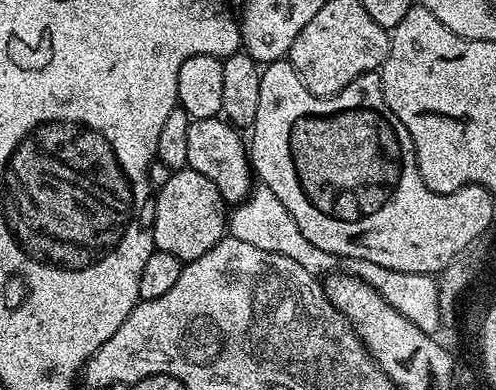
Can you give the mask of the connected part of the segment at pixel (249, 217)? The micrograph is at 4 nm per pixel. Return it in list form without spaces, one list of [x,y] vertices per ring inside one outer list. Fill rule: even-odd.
[[[263,184],[257,185],[233,210],[236,211],[233,214],[231,211],[226,222],[226,230],[231,237],[246,240],[246,244],[254,244],[254,248],[262,248],[262,252],[278,252],[294,260],[294,264],[302,264],[302,268],[307,270],[319,272],[323,268],[326,255],[322,252],[322,248],[314,248],[314,244],[310,244],[310,240],[306,240],[306,236],[298,232],[294,216],[286,212],[282,200],[278,200],[278,196],[270,192],[270,188],[266,188]]]

